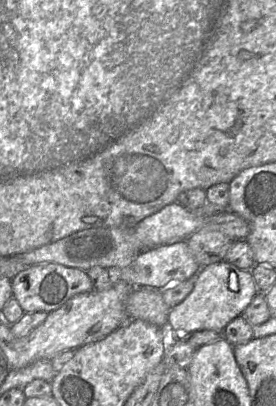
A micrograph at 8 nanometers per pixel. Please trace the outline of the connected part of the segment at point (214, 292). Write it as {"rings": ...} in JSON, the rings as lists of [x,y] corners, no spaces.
{"rings":[[[220,261],[200,269],[193,290],[169,311],[168,328],[175,333],[213,330],[223,333],[235,317],[241,315],[259,292],[250,270]]]}

